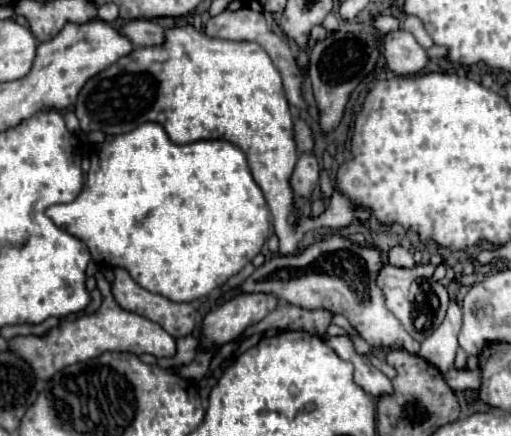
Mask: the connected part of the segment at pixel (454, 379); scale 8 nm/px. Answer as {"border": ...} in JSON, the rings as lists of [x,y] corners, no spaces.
{"border":[[[450,369],[444,373],[444,379],[446,383],[452,387],[452,389],[460,389],[460,391],[466,391],[466,389],[478,389],[480,387],[480,371],[458,371],[458,369]]]}

